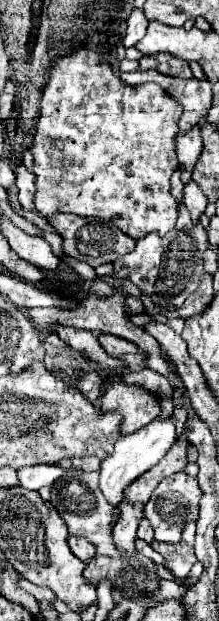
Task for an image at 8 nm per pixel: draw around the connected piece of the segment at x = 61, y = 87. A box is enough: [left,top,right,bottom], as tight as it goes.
[32,50,182,240]

